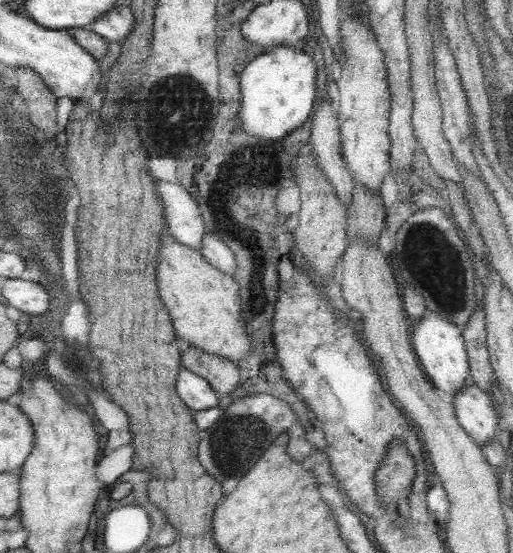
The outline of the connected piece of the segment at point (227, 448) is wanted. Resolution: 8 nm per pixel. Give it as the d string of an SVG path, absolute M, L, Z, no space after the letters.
M255 394L235 400L207 429L198 432L197 458L201 468L215 481L220 483L222 493L231 493L233 485L251 469L261 452L273 443L273 440L286 432L286 453L291 460L301 463L308 459L311 451L305 440L305 428L296 422L295 414L285 402L266 394Z

